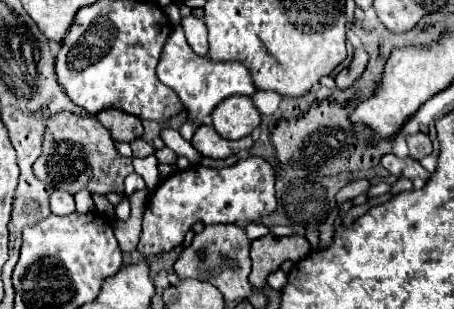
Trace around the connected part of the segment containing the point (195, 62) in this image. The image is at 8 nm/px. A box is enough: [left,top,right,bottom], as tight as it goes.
[156,26,256,140]

